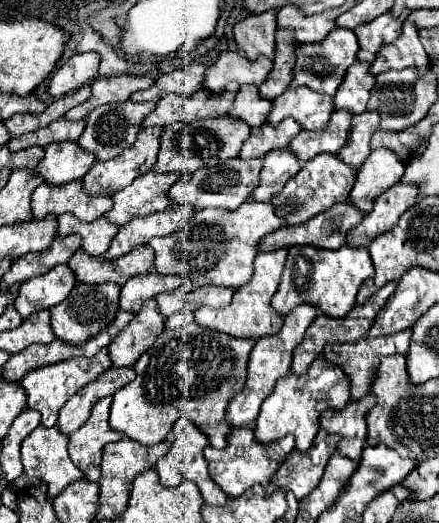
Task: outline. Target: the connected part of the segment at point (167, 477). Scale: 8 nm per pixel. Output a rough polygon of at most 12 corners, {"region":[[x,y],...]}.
{"region":[[185,417],[173,425],[169,453],[157,461],[159,483],[189,479],[207,503],[227,495],[211,483],[203,449],[207,435]]}

